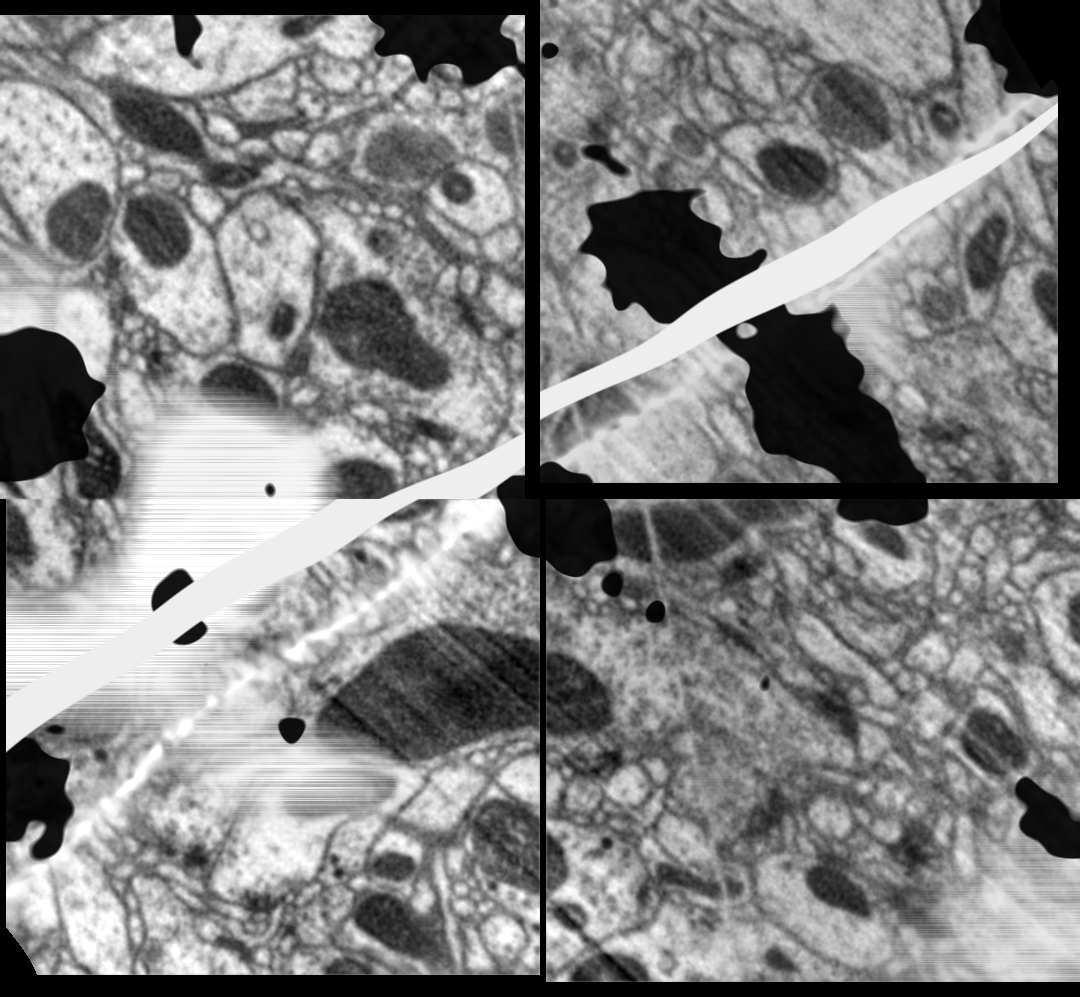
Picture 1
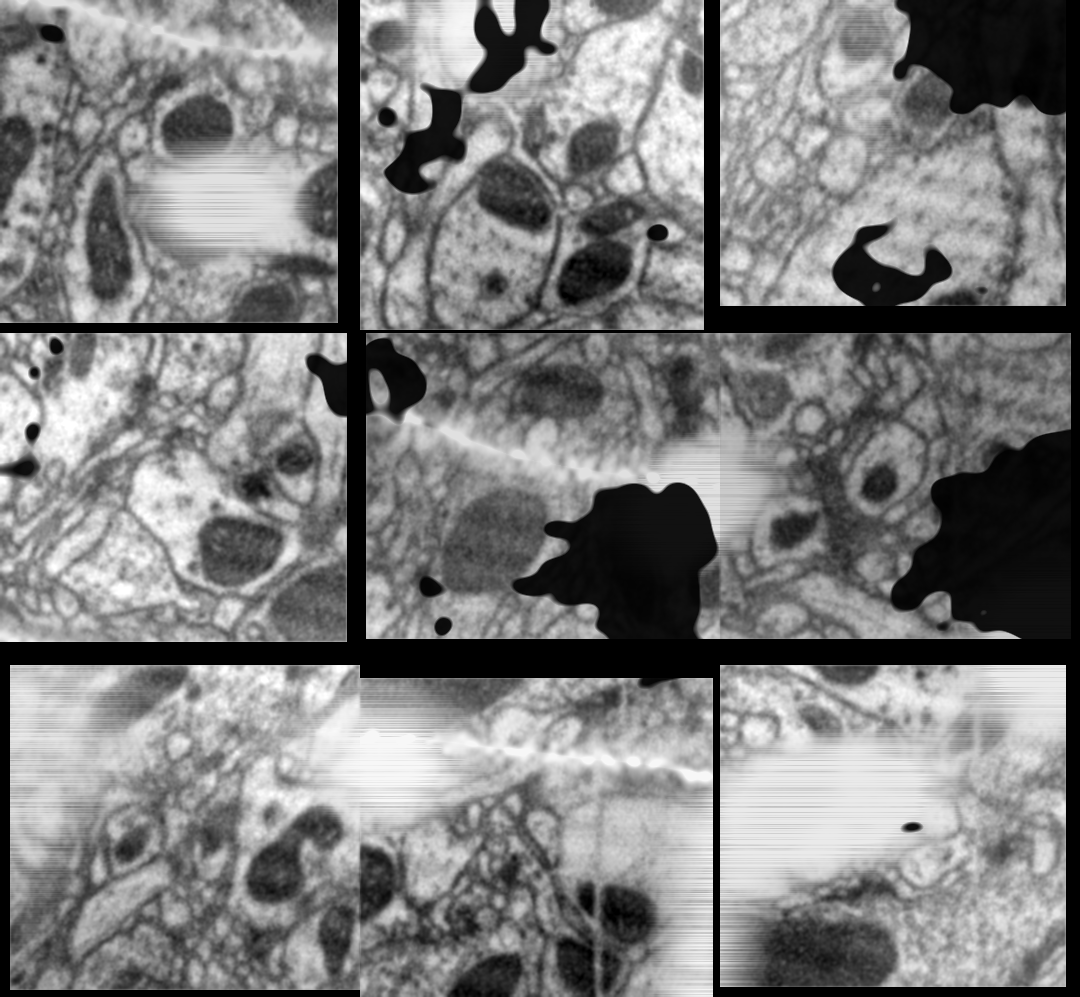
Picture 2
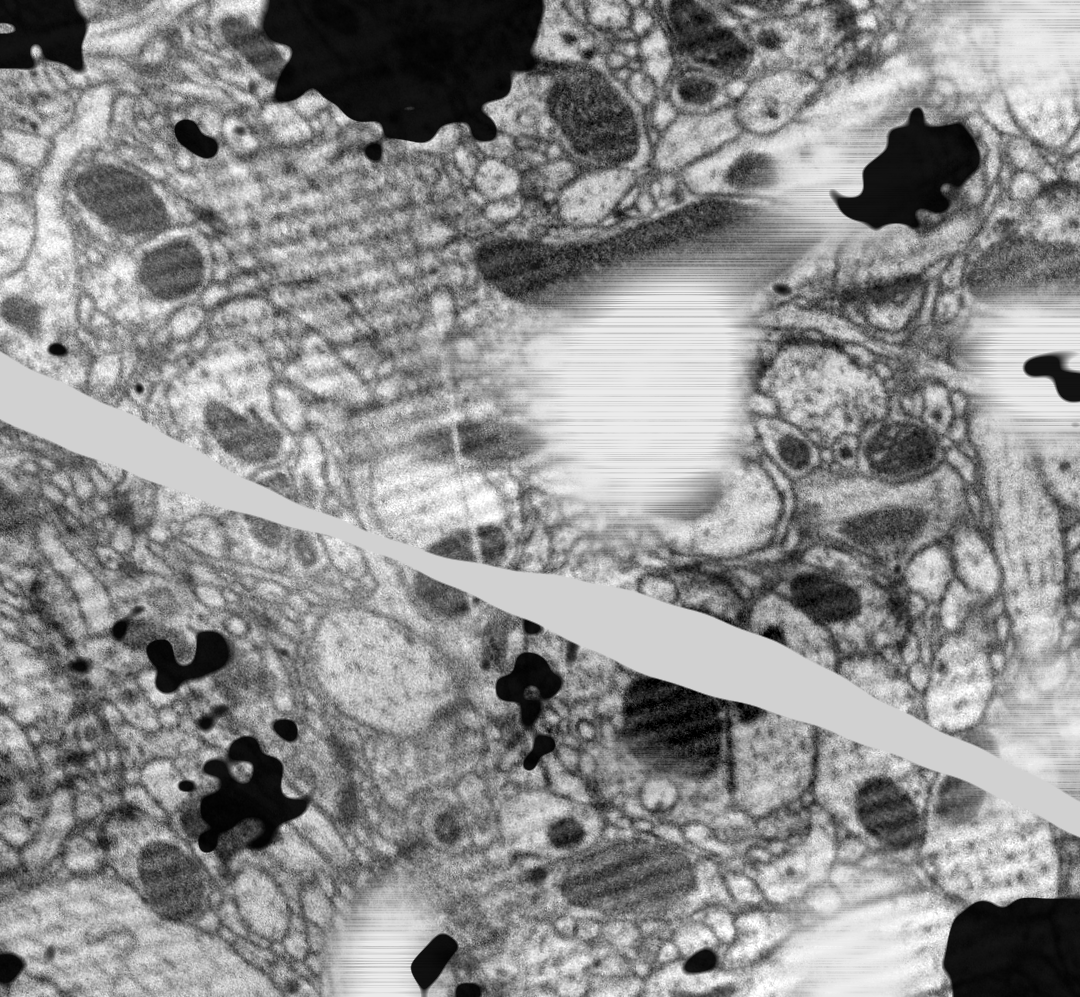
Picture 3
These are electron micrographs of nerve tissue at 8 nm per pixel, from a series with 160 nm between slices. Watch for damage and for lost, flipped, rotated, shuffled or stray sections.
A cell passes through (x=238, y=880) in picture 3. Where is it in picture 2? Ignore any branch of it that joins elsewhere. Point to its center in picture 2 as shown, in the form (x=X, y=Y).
(x=841, y=172)

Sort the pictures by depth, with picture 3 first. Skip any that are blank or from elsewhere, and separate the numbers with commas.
3, 1, 2

